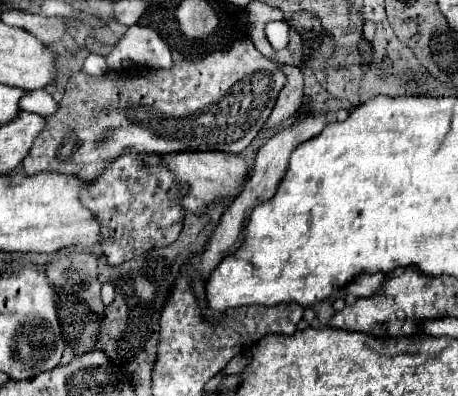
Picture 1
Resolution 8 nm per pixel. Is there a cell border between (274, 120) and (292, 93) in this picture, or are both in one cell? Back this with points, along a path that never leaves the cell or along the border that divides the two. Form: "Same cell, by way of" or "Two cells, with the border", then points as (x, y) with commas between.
Same cell, by way of (287, 106)

